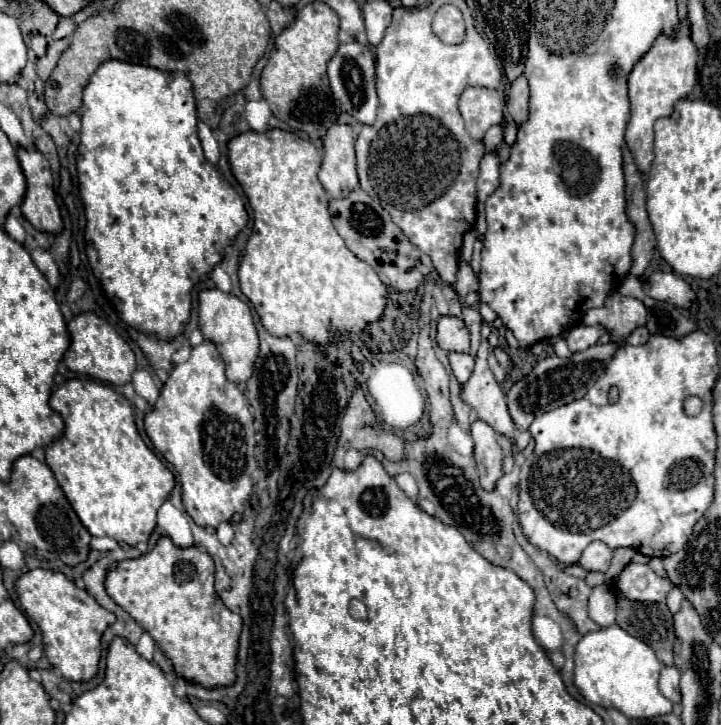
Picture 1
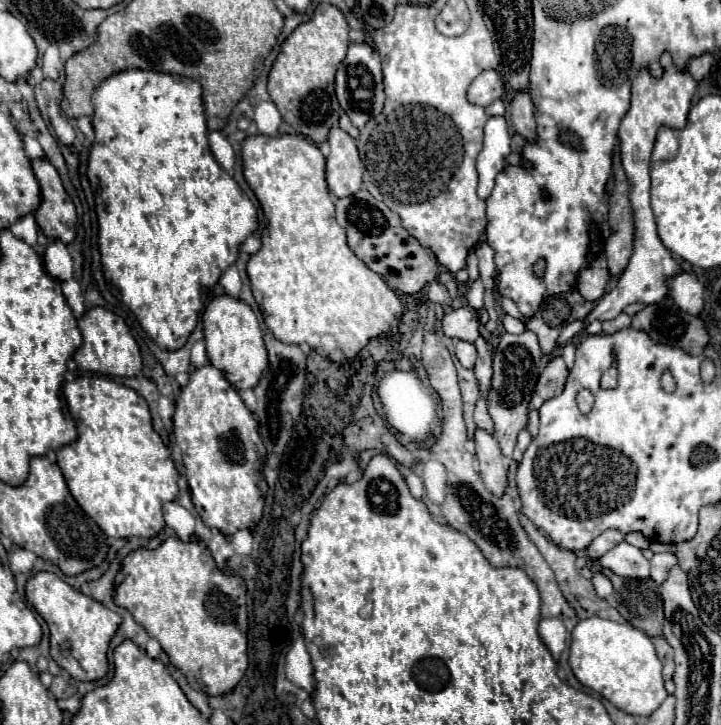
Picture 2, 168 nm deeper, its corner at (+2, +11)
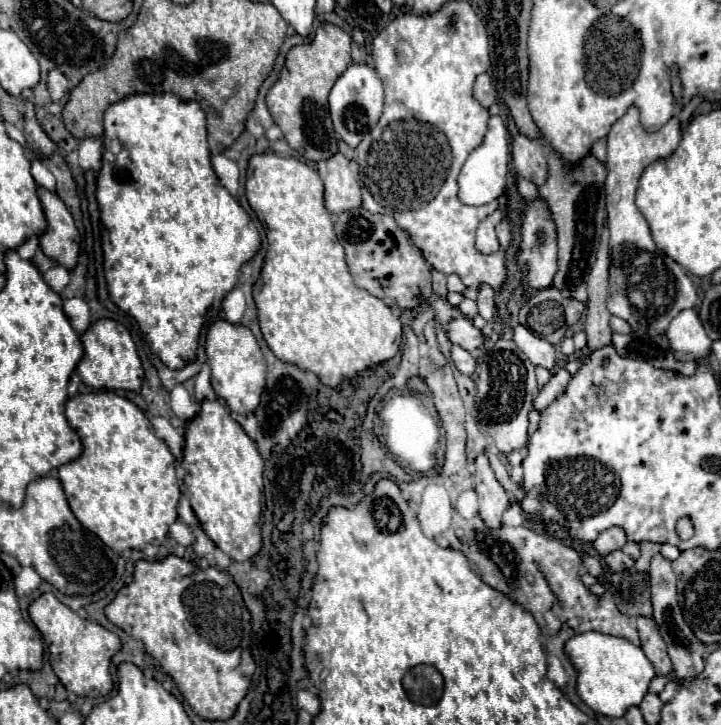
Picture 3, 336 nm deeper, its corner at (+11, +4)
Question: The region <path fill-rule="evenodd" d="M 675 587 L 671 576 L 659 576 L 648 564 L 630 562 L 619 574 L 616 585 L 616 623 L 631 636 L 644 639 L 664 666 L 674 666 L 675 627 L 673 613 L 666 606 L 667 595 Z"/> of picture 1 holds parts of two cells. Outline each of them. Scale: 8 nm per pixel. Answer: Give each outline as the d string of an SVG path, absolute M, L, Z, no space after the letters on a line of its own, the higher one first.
M632 561L619 574L614 586L617 598L658 604L666 604L673 587L671 576L659 576L648 564Z
M618 598L616 623L631 636L644 639L664 666L674 666L675 627L666 604L634 602Z

